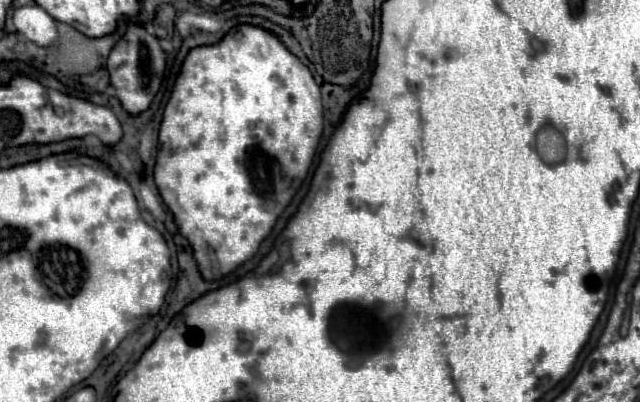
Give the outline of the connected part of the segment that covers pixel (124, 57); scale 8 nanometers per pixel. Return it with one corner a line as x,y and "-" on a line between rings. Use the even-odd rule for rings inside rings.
130,24
126,36
114,46
114,50
110,52
110,58
108,58
110,82
116,88
118,100
122,102
122,106
128,114
138,116
150,108
154,96
158,94
158,90
162,86
164,66
166,66
166,58
164,58
164,52
162,52
156,36
148,34
148,30
142,26

